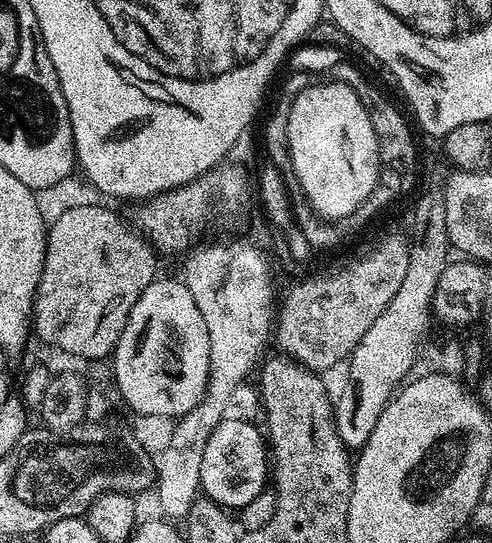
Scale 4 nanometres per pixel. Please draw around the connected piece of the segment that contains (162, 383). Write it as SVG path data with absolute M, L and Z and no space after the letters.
M157 280L142 292L114 351L117 384L136 414L179 420L189 414L208 387L210 340L202 312L183 281Z

